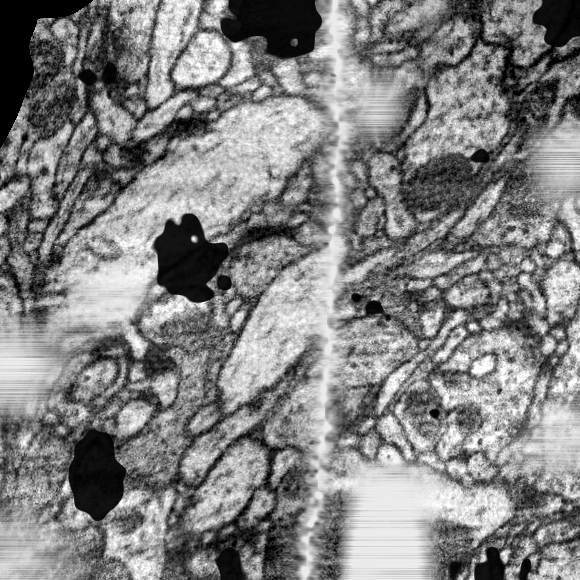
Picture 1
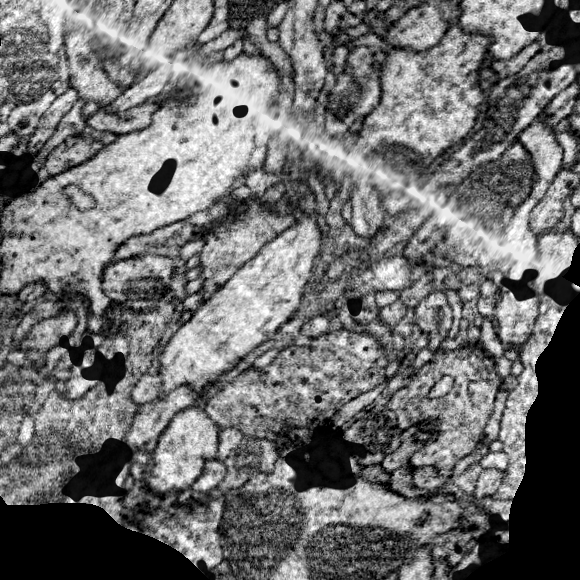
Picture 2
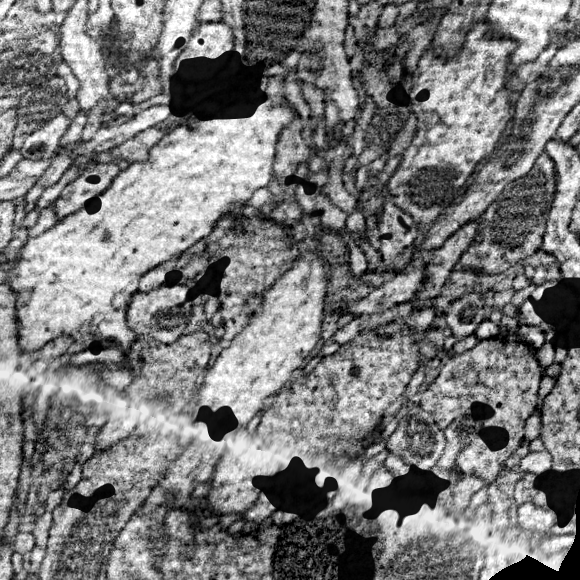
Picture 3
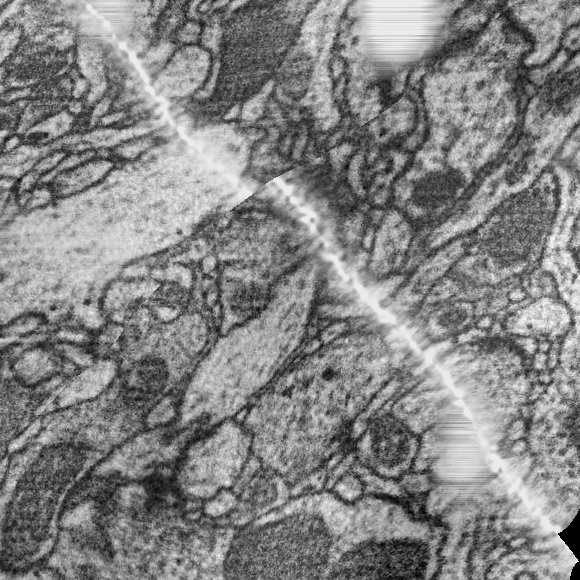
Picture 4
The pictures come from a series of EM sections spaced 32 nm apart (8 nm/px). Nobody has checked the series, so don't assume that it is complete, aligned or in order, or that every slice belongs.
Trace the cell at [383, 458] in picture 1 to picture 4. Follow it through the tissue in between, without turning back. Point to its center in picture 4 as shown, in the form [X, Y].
[349, 487]

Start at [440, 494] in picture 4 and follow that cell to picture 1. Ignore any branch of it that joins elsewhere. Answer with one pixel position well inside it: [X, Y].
[478, 469]

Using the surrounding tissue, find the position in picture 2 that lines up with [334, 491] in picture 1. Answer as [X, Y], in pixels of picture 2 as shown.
[276, 486]

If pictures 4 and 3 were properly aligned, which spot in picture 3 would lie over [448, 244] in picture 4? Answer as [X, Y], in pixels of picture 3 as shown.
[452, 238]

